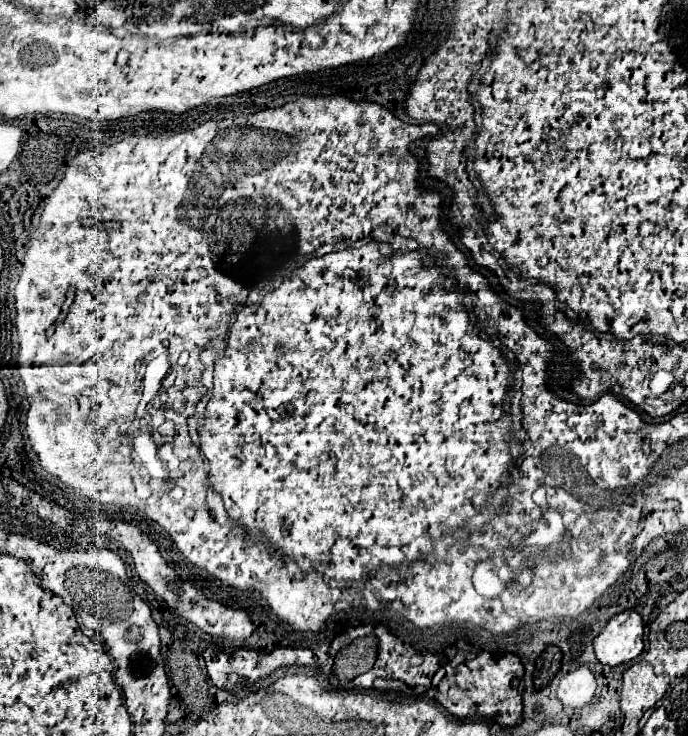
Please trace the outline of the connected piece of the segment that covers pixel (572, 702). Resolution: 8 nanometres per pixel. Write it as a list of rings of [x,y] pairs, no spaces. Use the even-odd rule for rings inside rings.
[[[581,665],[575,671],[569,671],[561,677],[557,697],[563,705],[569,707],[583,707],[595,695],[595,675],[587,665]]]

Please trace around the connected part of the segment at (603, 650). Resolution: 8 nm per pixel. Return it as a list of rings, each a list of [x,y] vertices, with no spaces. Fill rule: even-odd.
[[[637,611],[617,613],[593,639],[593,649],[603,665],[621,665],[643,651],[643,621]]]

